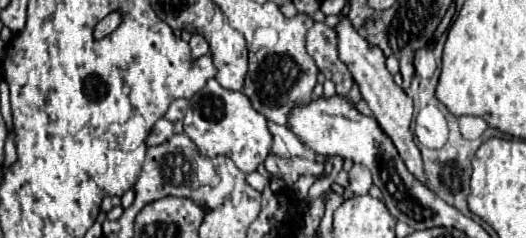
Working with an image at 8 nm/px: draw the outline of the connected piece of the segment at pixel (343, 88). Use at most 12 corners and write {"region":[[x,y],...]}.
{"region":[[324,23],[306,33],[306,51],[346,97],[354,81]]}

